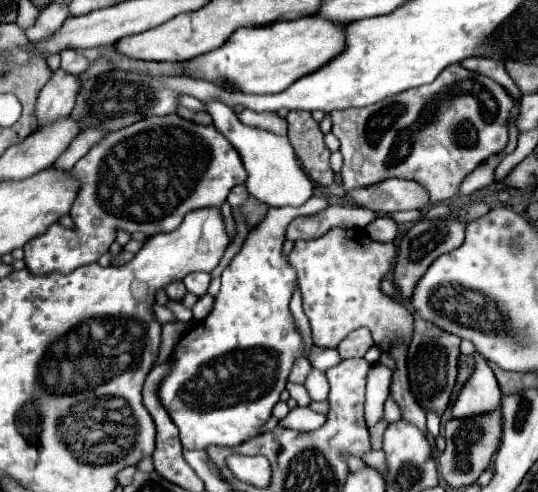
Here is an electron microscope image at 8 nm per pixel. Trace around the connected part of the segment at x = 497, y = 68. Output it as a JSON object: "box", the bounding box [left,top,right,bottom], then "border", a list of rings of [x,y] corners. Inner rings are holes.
{"box":[462,57,522,101],"border":[[[470,57],[470,59],[462,61],[462,67],[466,67],[466,69],[470,69],[470,71],[476,71],[476,73],[482,73],[482,75],[494,79],[498,85],[502,85],[502,87],[510,93],[510,97],[512,97],[514,101],[520,101],[520,99],[522,99],[522,91],[514,85],[514,81],[510,79],[510,75],[506,73],[502,61],[484,59],[484,57]]]}

